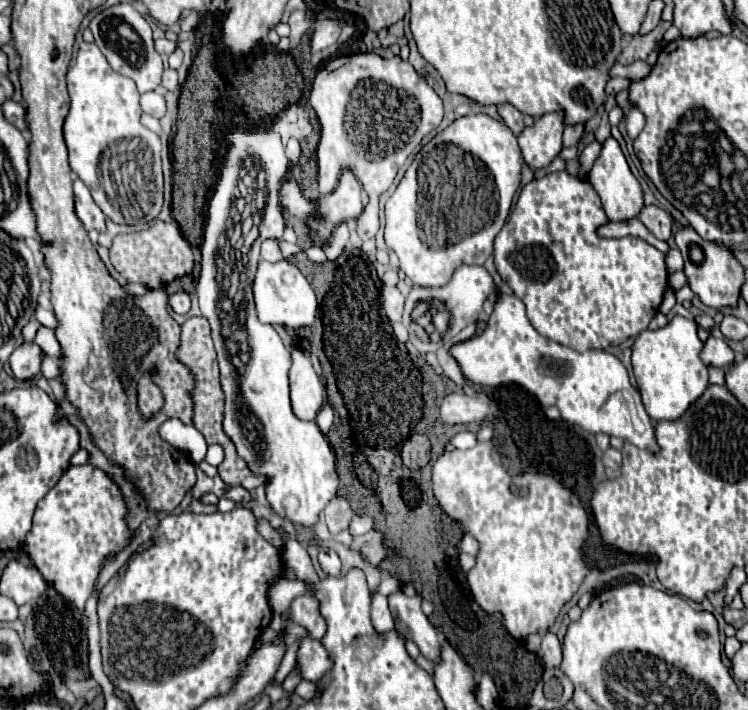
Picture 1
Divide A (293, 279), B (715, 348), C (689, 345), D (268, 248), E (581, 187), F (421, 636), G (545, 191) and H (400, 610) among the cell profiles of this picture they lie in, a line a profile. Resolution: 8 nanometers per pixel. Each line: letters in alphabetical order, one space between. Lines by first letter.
A
B
C
D
E G
F H

